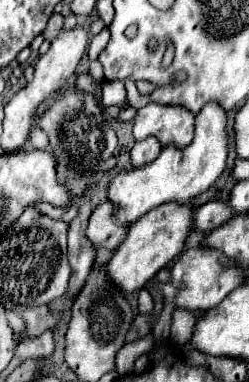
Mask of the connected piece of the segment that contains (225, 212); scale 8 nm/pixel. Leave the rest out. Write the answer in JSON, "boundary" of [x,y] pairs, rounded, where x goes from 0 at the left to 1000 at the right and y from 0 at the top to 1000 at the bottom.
{"boundary":[[[839,526],[783,552],[775,594],[839,610],[847,599],[863,599],[863,594],[896,589],[912,573],[928,573],[928,563],[936,558],[920,542],[920,526]]]}

